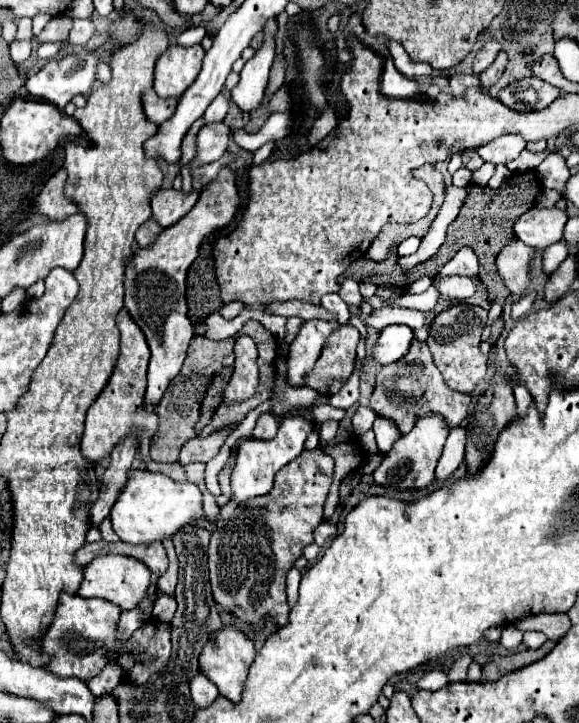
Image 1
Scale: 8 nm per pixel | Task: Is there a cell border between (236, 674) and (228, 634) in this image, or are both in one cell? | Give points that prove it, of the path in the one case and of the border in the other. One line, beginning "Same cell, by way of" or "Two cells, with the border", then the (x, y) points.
Same cell, by way of (231, 654)

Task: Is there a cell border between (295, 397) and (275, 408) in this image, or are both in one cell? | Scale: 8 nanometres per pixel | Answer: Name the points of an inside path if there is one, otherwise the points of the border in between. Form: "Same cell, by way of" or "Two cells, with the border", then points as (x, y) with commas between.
Same cell, by way of (285, 401)

